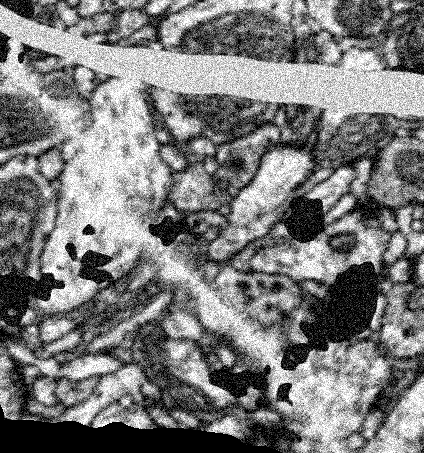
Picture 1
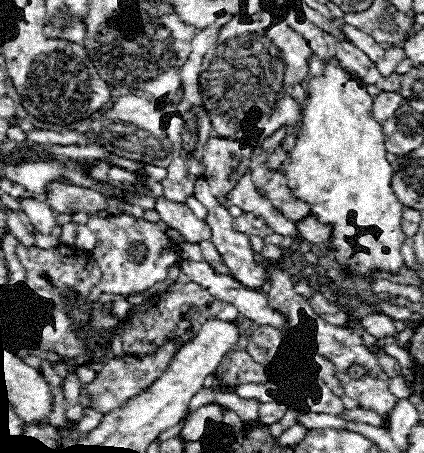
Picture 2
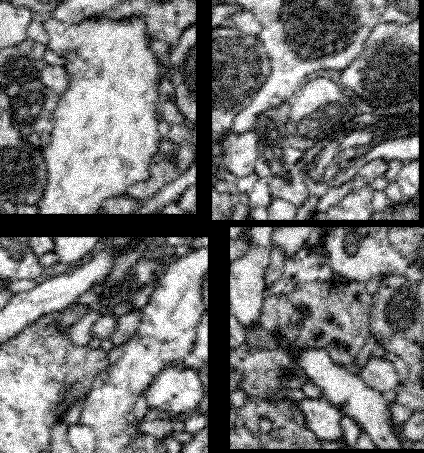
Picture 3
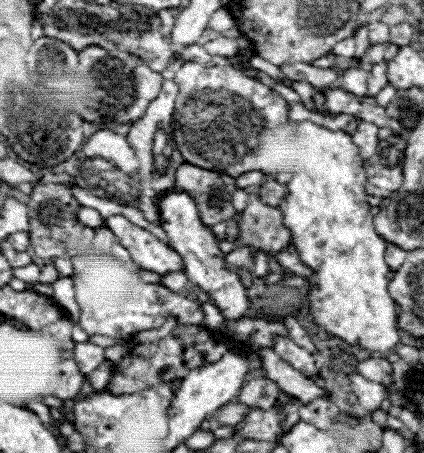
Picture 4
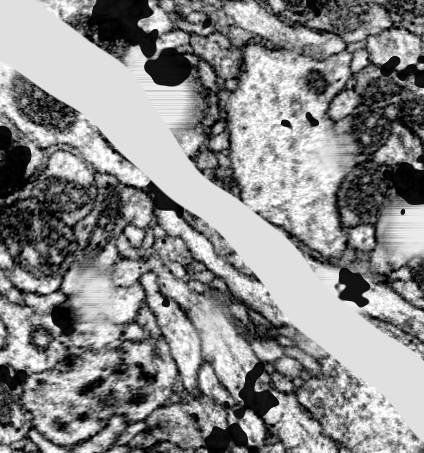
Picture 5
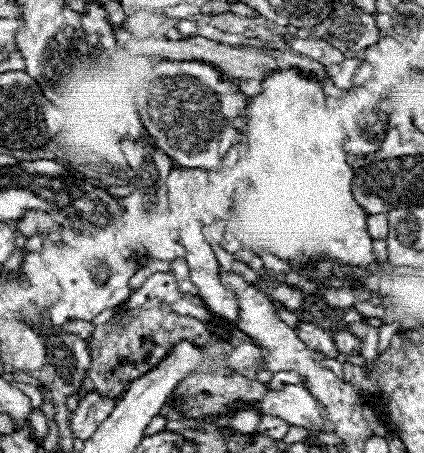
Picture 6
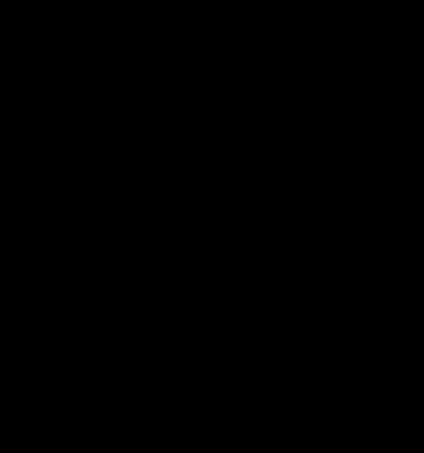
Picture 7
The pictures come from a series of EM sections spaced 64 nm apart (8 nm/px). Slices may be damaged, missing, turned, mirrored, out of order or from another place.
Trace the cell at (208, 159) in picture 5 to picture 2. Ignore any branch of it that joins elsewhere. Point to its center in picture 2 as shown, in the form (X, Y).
(277, 160)

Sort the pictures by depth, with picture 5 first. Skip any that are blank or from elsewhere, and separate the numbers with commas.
5, 3, 6, 2, 4, 1

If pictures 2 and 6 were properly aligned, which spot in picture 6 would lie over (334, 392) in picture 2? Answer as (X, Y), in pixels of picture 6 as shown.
(319, 414)

